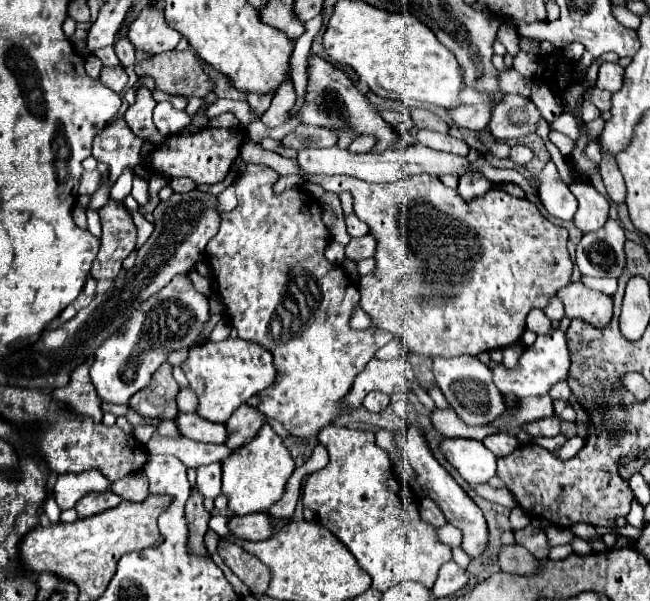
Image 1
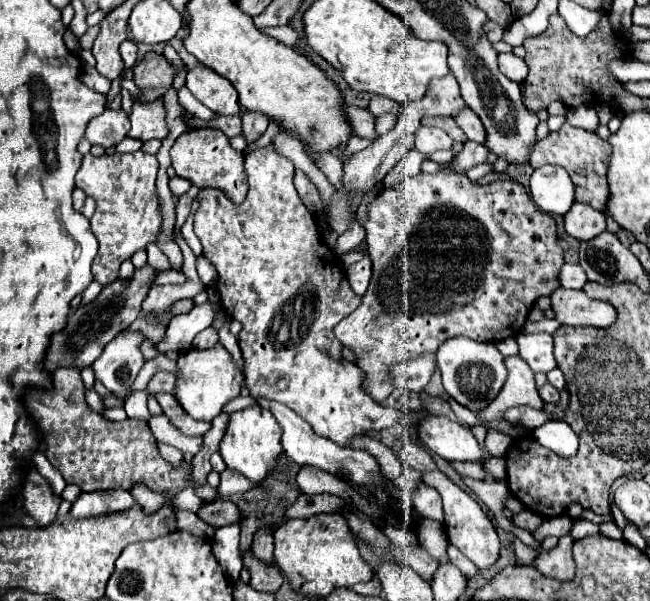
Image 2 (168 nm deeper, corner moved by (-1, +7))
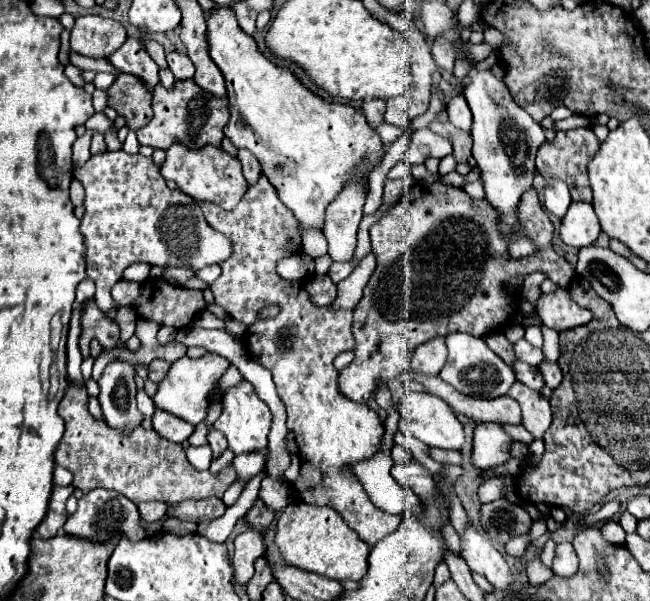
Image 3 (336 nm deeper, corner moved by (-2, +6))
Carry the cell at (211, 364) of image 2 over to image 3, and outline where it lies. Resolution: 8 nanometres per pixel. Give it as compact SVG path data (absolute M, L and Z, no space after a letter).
M208 352L206 356L196 358L196 360L188 358L188 356L176 360L170 366L166 378L158 384L156 394L152 396L154 408L172 412L174 416L178 416L190 424L202 422L206 418L206 410L208 410L208 396L212 394L214 384L220 380L220 376L226 372L226 368L228 368L228 360L218 354L212 354L212 352Z

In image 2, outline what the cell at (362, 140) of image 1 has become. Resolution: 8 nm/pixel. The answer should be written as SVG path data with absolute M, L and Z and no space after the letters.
M381 115L375 119L375 133L381 137L385 133L389 133L395 127L395 115Z

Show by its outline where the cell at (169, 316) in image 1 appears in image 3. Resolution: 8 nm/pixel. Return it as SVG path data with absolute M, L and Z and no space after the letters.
M110 362L98 380L100 406L110 428L130 434L140 422L142 414L136 408L134 368L128 362Z

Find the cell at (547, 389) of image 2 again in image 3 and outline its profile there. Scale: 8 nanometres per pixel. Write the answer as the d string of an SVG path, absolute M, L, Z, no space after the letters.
M514 360L512 370L514 370L514 374L516 374L516 380L522 382L522 384L526 384L528 388L534 388L534 390L544 388L544 380L542 380L538 368L534 368L534 366L530 366L530 364L524 364L524 362L520 362L520 360Z

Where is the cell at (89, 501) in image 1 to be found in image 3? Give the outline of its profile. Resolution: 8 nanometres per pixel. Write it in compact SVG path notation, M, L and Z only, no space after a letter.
M92 490L88 494L84 494L80 500L78 500L78 510L74 514L68 516L66 524L64 524L64 532L68 536L74 536L74 538L84 538L84 540L90 540L90 542L96 542L96 544L102 544L102 542L108 542L116 536L124 536L132 542L136 540L144 540L148 534L146 530L142 528L140 524L140 514L138 514L138 506L128 500L124 494L116 492L116 490Z

